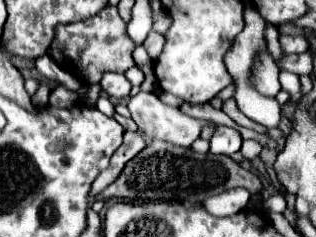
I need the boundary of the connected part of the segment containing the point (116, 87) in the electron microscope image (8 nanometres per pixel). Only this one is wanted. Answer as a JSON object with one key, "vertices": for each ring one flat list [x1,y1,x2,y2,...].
{"vertices":[[106,72,100,80,100,86,110,98,126,98,132,88,132,84,126,80,126,76,118,74,118,72]]}

